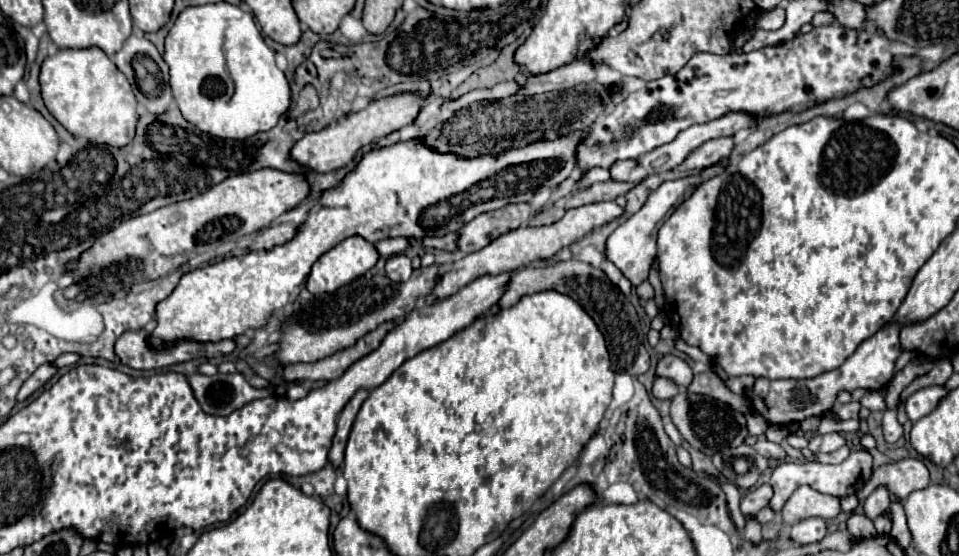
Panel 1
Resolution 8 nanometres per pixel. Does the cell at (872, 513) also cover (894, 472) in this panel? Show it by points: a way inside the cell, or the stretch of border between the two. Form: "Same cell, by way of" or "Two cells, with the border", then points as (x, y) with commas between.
Two cells, with the border (861, 503), (867, 500), (867, 497), (878, 488), (887, 489), (893, 499)

